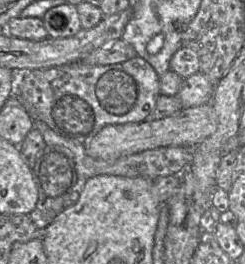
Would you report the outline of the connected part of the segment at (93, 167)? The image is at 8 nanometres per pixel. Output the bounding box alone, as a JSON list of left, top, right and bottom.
[34,120,193,185]

